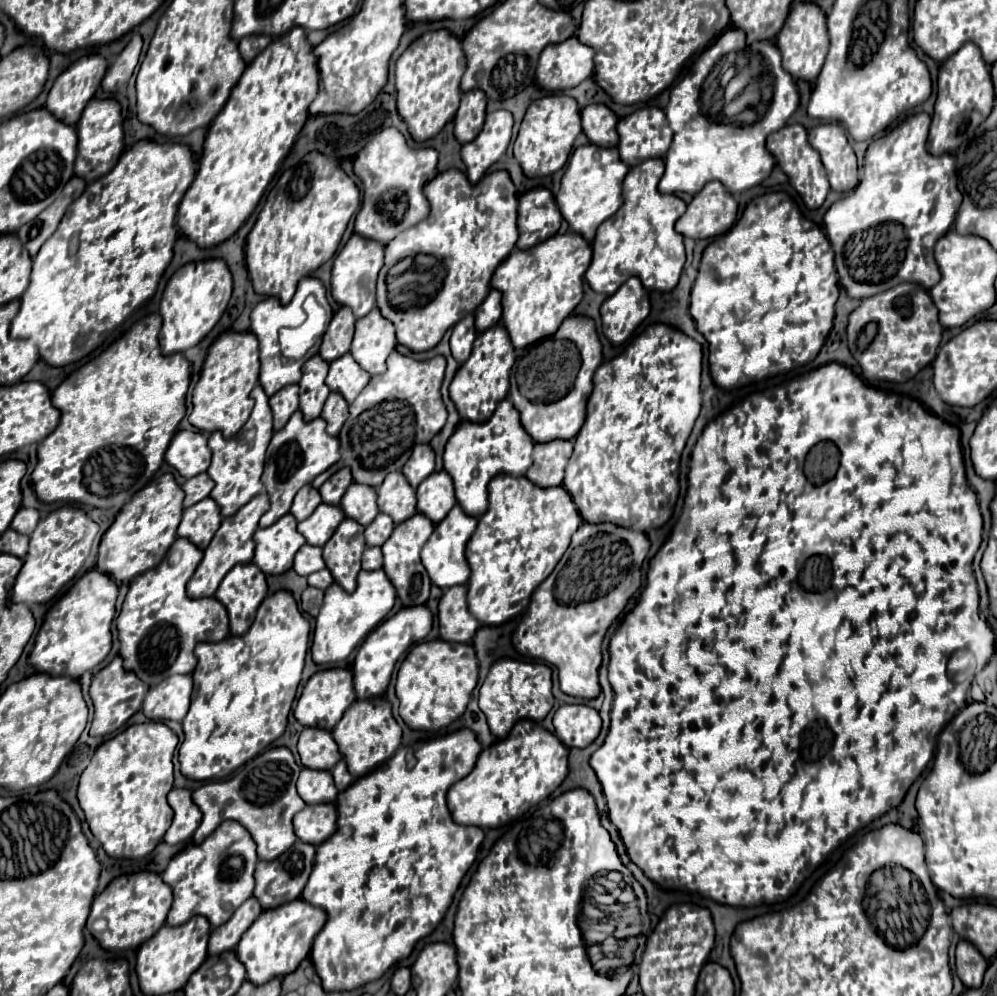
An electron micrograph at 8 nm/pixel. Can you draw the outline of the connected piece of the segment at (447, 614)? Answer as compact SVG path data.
M466 585L450 587L438 605L440 637L450 643L470 643L480 623L470 615L466 605Z

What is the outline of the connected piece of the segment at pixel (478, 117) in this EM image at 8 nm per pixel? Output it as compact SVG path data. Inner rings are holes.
M472 89L462 93L460 109L454 117L454 135L464 145L470 143L482 129L486 117L486 95L480 89Z

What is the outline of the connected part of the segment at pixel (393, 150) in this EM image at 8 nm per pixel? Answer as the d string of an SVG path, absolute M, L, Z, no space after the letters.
M382 129L354 159L354 175L364 185L362 209L356 215L354 229L366 239L382 245L390 243L398 233L416 225L430 213L430 203L424 195L424 185L436 177L438 151L436 149L410 149L404 135L394 129Z

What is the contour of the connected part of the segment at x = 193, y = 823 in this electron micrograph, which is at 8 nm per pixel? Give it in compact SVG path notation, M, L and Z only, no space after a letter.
M172 789L168 793L168 803L174 809L174 821L164 835L164 841L168 845L190 841L202 821L202 811L194 805L188 789Z

